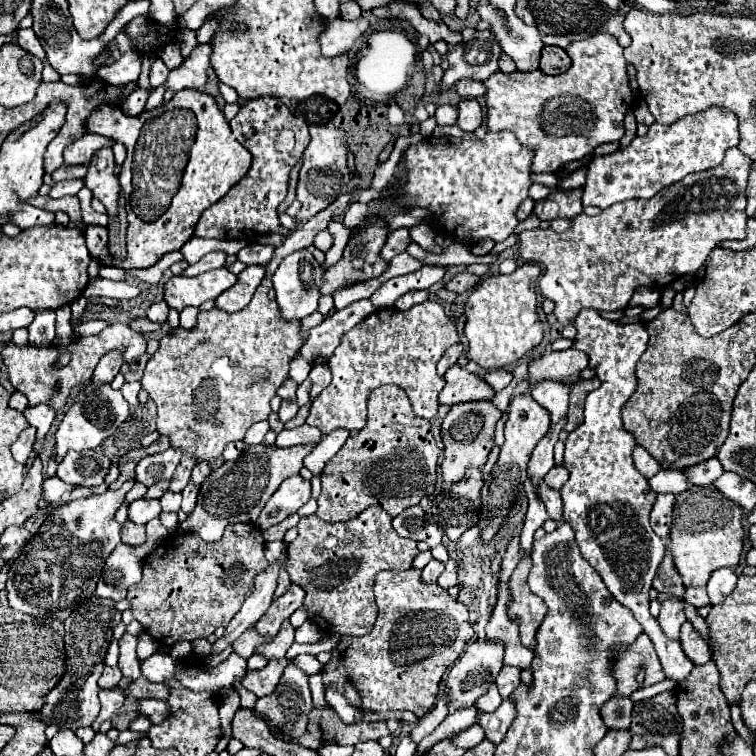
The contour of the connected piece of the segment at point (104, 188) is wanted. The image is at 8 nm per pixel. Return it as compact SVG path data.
M102 147L94 159L88 165L88 173L84 177L86 187L92 191L94 197L98 197L108 215L118 213L118 197L120 197L120 183L114 175L114 155L112 147Z

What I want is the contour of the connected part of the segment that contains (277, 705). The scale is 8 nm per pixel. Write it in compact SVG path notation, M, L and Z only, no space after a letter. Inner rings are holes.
M290 661L276 691L259 698L254 713L264 715L272 721L282 721L284 733L298 737L306 733L310 709L312 697L308 687L308 675Z

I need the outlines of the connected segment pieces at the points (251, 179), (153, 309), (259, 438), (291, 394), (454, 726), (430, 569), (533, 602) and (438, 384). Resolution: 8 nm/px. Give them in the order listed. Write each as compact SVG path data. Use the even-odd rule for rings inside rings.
M262 97L262 99L250 99L246 101L238 115L230 121L234 137L252 153L252 165L248 169L248 175L244 175L218 203L208 207L196 227L196 237L214 237L214 239L244 239L244 241L254 241L256 235L268 235L268 233L280 233L288 235L284 227L280 227L276 207L284 201L286 197L286 187L288 187L288 173L290 169L298 163L302 157L304 149L308 147L310 135L308 135L308 123L302 117L294 117L290 109L276 97Z
M158 301L158 303L154 303L154 305L150 305L150 309L148 309L148 319L150 321L156 321L156 323L164 323L166 319L168 319L168 311L170 311L170 307L166 305L166 301Z
M254 423L252 427L248 427L246 431L246 437L244 437L244 443L246 445L256 445L256 443L262 443L264 441L264 435L268 433L268 423Z
M286 379L286 381L284 381L284 385L278 389L277 394L282 399L294 399L294 397L296 397L297 387L298 384L294 383L294 379Z
M466 707L466 709L458 709L452 711L440 725L438 729L434 729L430 735L426 735L420 743L418 743L418 753L424 755L434 743L438 743L444 737L450 737L458 731L462 731L462 727L470 727L476 723L476 707Z
M432 559L432 561L422 569L422 579L424 579L426 583L432 583L432 581L436 581L436 579L440 577L442 571L444 571L444 563Z
M526 555L514 569L512 577L508 579L512 599L508 603L506 615L518 625L520 643L524 647L528 647L530 651L534 651L536 631L538 631L542 619L546 617L546 603L538 595L534 595L526 583L530 567L532 567L532 559L530 559L530 555Z
M436 301L414 305L408 311L396 307L376 309L370 317L342 335L342 343L328 359L332 383L314 399L306 423L318 427L322 435L334 429L362 429L366 425L366 399L372 389L384 383L402 387L414 413L422 419L432 419L438 411L438 393L446 385L444 377L436 373L436 363L444 351L458 341L456 325Z

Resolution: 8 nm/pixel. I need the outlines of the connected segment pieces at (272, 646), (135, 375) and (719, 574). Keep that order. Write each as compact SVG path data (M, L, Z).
M286 619L286 621L282 623L278 635L274 637L274 641L268 643L268 645L260 645L256 651L262 653L262 655L266 655L268 659L282 659L282 657L286 655L288 647L292 645L292 641L294 641L294 627L292 627L290 621Z
M144 353L144 355L140 355L138 359L134 359L134 361L130 361L130 363L124 363L120 371L124 373L126 381L140 381L148 359L150 359L150 355L146 355L146 353Z
M728 567L714 571L714 573L710 575L710 583L706 585L706 591L708 591L708 595L710 595L710 603L712 603L712 605L722 603L722 601L734 591L736 581L738 581L736 573L734 573L732 569L728 569Z

